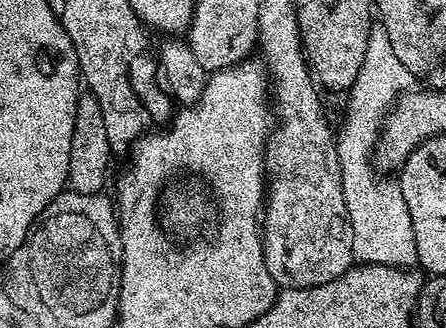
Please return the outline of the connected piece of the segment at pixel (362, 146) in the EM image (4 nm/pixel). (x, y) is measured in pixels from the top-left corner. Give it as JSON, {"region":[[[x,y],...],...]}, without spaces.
{"region":[[[380,21],[369,28],[367,53],[363,53],[363,69],[359,69],[359,77],[355,77],[352,87],[347,92],[349,105],[345,109],[345,124],[336,132],[337,152],[339,153],[339,169],[343,177],[343,201],[347,204],[347,217],[351,221],[353,234],[353,257],[358,264],[391,265],[392,267],[412,268],[417,263],[415,249],[415,229],[411,225],[411,213],[407,209],[407,201],[403,201],[403,193],[392,178],[382,177],[371,160],[375,155],[377,136],[394,103],[414,86],[413,74],[395,57],[395,49],[391,49],[391,40]]]}

